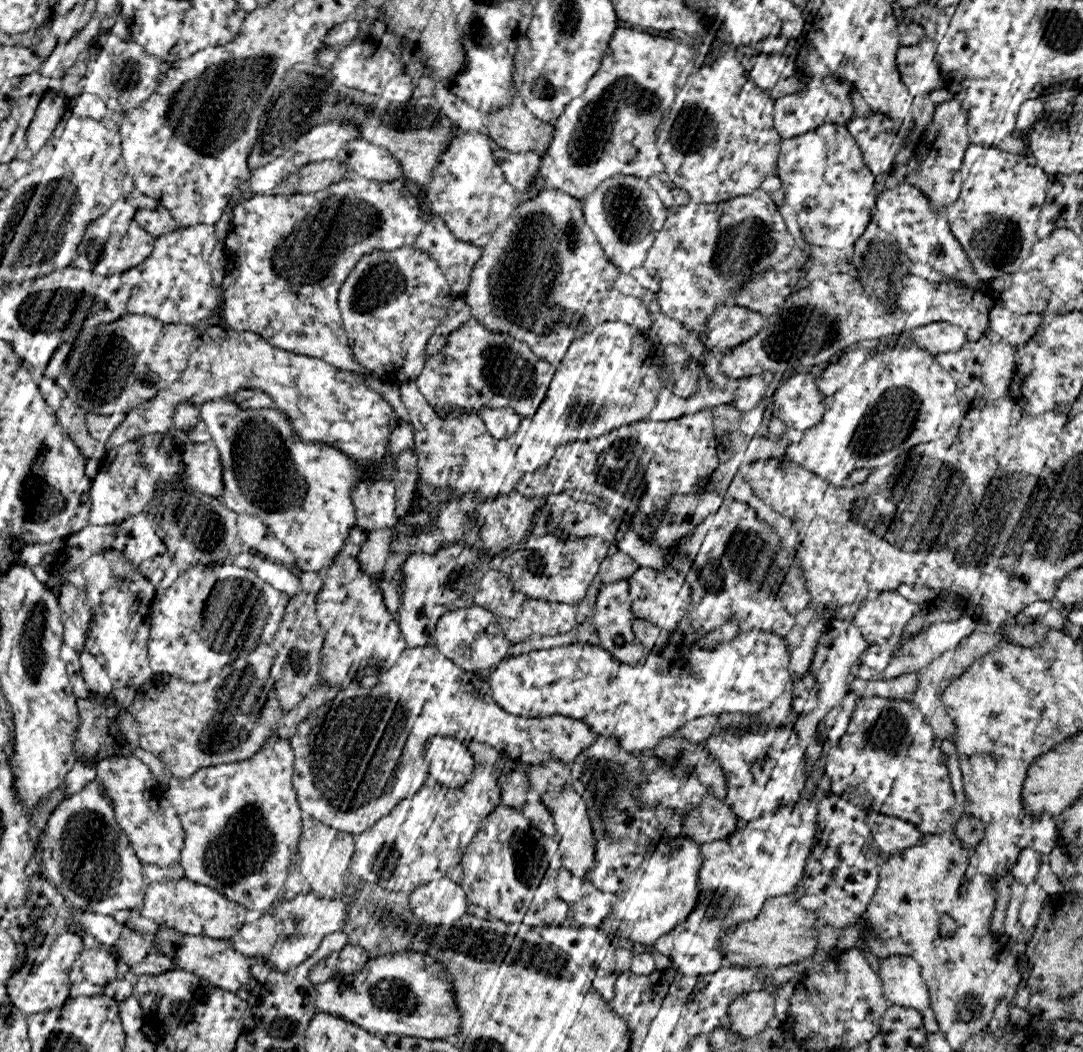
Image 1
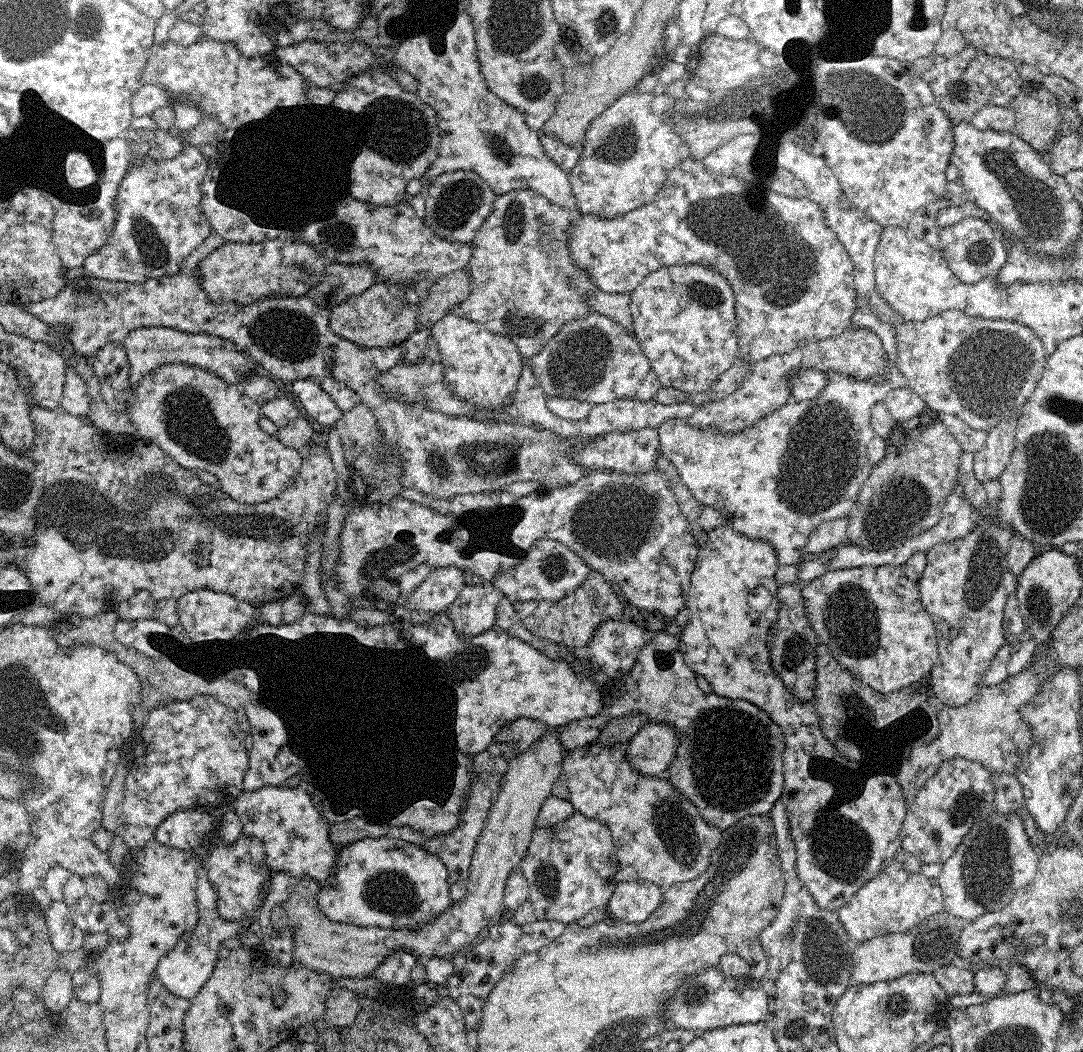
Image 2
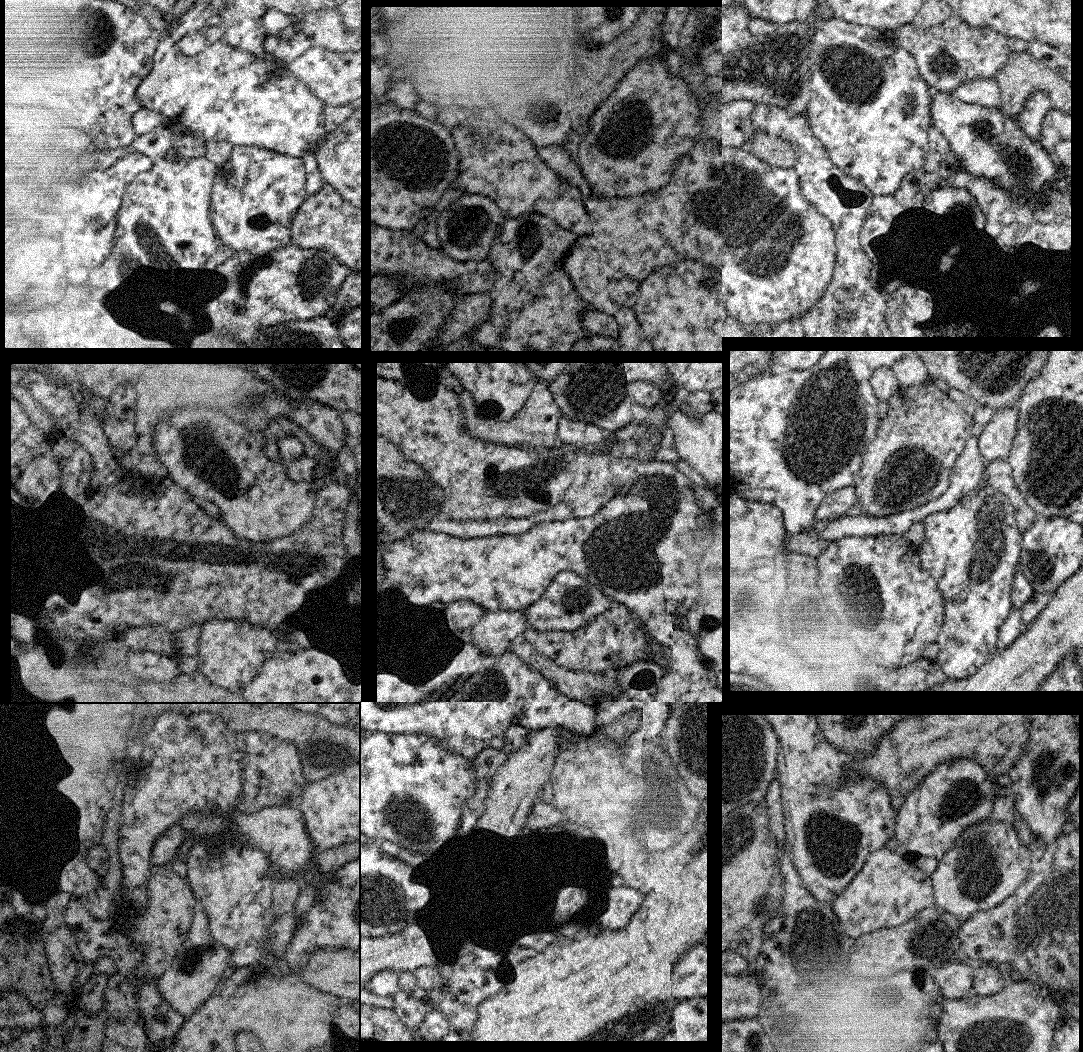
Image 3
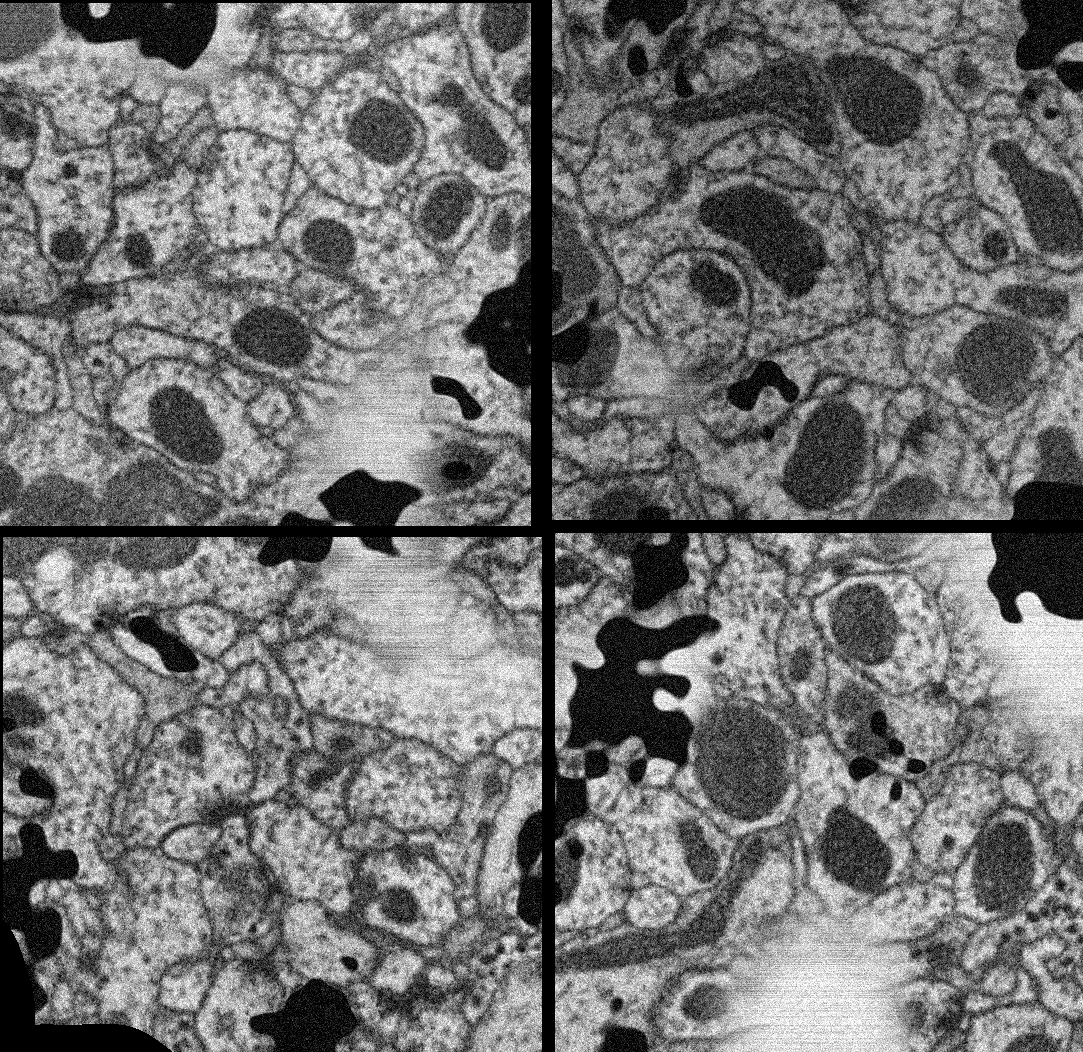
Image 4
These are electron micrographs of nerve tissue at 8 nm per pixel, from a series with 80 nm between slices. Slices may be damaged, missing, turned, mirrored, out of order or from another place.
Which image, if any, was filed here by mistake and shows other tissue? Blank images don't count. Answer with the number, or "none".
none

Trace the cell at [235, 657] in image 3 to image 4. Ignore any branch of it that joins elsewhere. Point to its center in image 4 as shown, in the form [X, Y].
[205, 628]

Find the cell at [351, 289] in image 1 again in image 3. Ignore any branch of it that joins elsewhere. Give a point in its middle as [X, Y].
[693, 317]

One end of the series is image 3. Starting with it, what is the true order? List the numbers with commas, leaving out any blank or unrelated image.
3, 2, 4, 1

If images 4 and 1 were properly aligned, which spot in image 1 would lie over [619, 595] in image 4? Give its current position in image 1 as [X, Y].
[476, 589]

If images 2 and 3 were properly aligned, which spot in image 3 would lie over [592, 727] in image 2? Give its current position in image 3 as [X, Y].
[579, 734]

